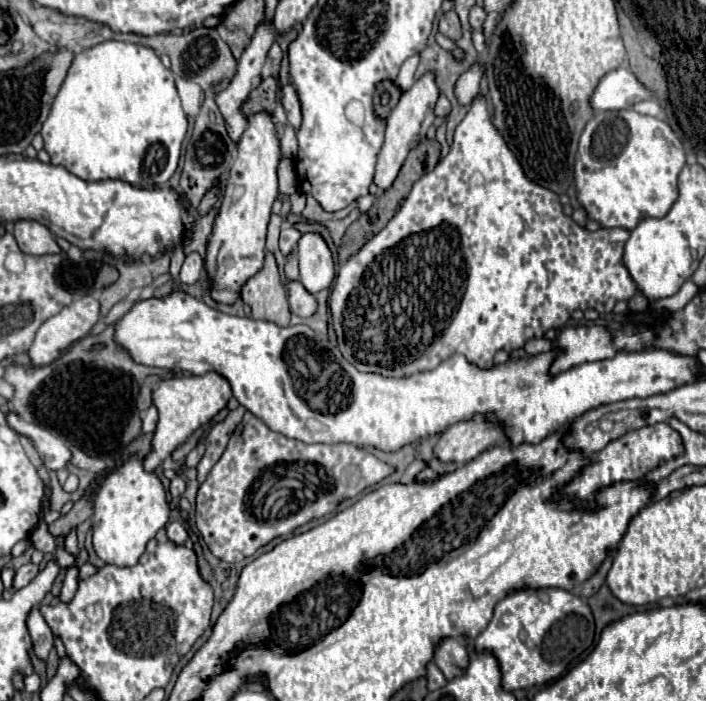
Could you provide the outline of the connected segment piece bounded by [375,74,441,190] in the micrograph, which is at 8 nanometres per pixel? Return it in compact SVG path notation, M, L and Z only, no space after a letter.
M425 74L423 78L419 78L407 92L403 92L399 104L393 108L393 112L387 118L387 126L385 126L385 140L383 146L379 150L377 156L377 166L375 166L375 184L381 190L391 188L393 180L397 178L399 168L403 166L407 154L411 148L415 148L419 144L421 138L425 138L429 126L435 120L435 102L439 98L439 86L435 84L433 74Z

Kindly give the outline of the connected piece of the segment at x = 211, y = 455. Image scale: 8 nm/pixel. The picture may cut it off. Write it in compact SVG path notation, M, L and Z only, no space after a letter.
M239 406L237 410L231 410L229 412L229 416L223 420L223 422L215 423L211 432L209 432L209 436L207 436L207 452L205 452L205 456L201 458L201 462L197 464L197 478L199 478L199 482L203 482L205 480L205 476L207 476L207 472L213 468L213 464L221 458L221 454L223 454L223 450L226 449L227 443L231 434L239 424L239 420L243 418L243 414L245 414L247 410L243 408L243 406Z

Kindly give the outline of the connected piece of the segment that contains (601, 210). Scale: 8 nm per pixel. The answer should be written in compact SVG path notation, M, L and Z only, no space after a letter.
M635 110L595 112L587 122L575 156L577 200L601 228L631 230L641 218L663 218L678 197L678 177L686 154L671 126Z

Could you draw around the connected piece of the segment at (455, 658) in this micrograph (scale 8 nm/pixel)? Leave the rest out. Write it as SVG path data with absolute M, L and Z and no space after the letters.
M443 638L435 646L433 662L445 674L447 680L461 674L467 666L467 648L457 638Z

